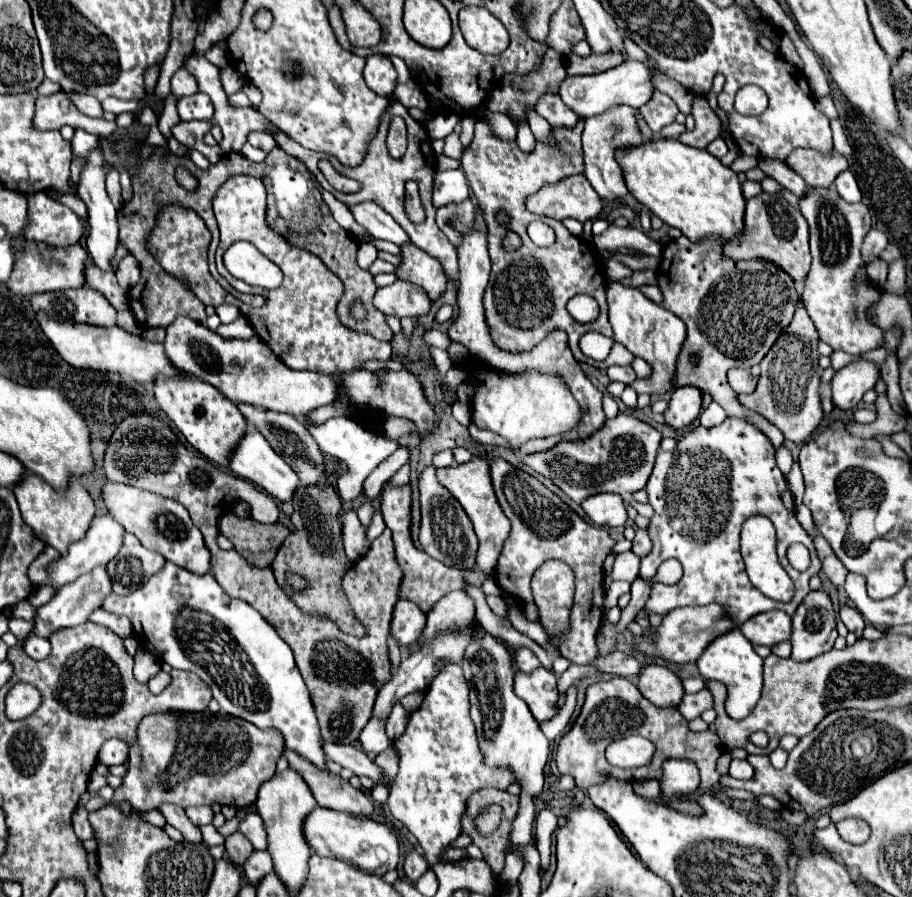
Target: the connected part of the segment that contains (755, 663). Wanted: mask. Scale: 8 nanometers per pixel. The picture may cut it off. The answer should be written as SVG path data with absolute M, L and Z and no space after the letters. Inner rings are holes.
M739 628L713 640L713 644L709 644L709 648L697 660L697 668L705 680L717 680L725 684L727 688L725 712L733 720L743 720L753 712L763 686L763 658L753 650L753 644L741 634Z

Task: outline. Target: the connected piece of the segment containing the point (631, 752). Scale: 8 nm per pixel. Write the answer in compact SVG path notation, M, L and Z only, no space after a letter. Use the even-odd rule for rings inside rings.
M627 736L607 746L607 760L619 768L639 768L653 760L655 744L643 736Z

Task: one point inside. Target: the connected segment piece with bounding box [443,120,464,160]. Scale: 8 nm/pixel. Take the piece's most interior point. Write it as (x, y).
(453, 148)

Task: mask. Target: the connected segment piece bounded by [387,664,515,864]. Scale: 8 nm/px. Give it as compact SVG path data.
M447 664L433 678L423 704L411 714L403 736L393 746L399 752L399 774L391 786L387 806L415 834L429 864L439 862L439 852L461 834L459 818L465 812L465 800L473 792L483 788L505 790L515 782L509 770L491 770L483 764L470 718L469 686L459 664Z

